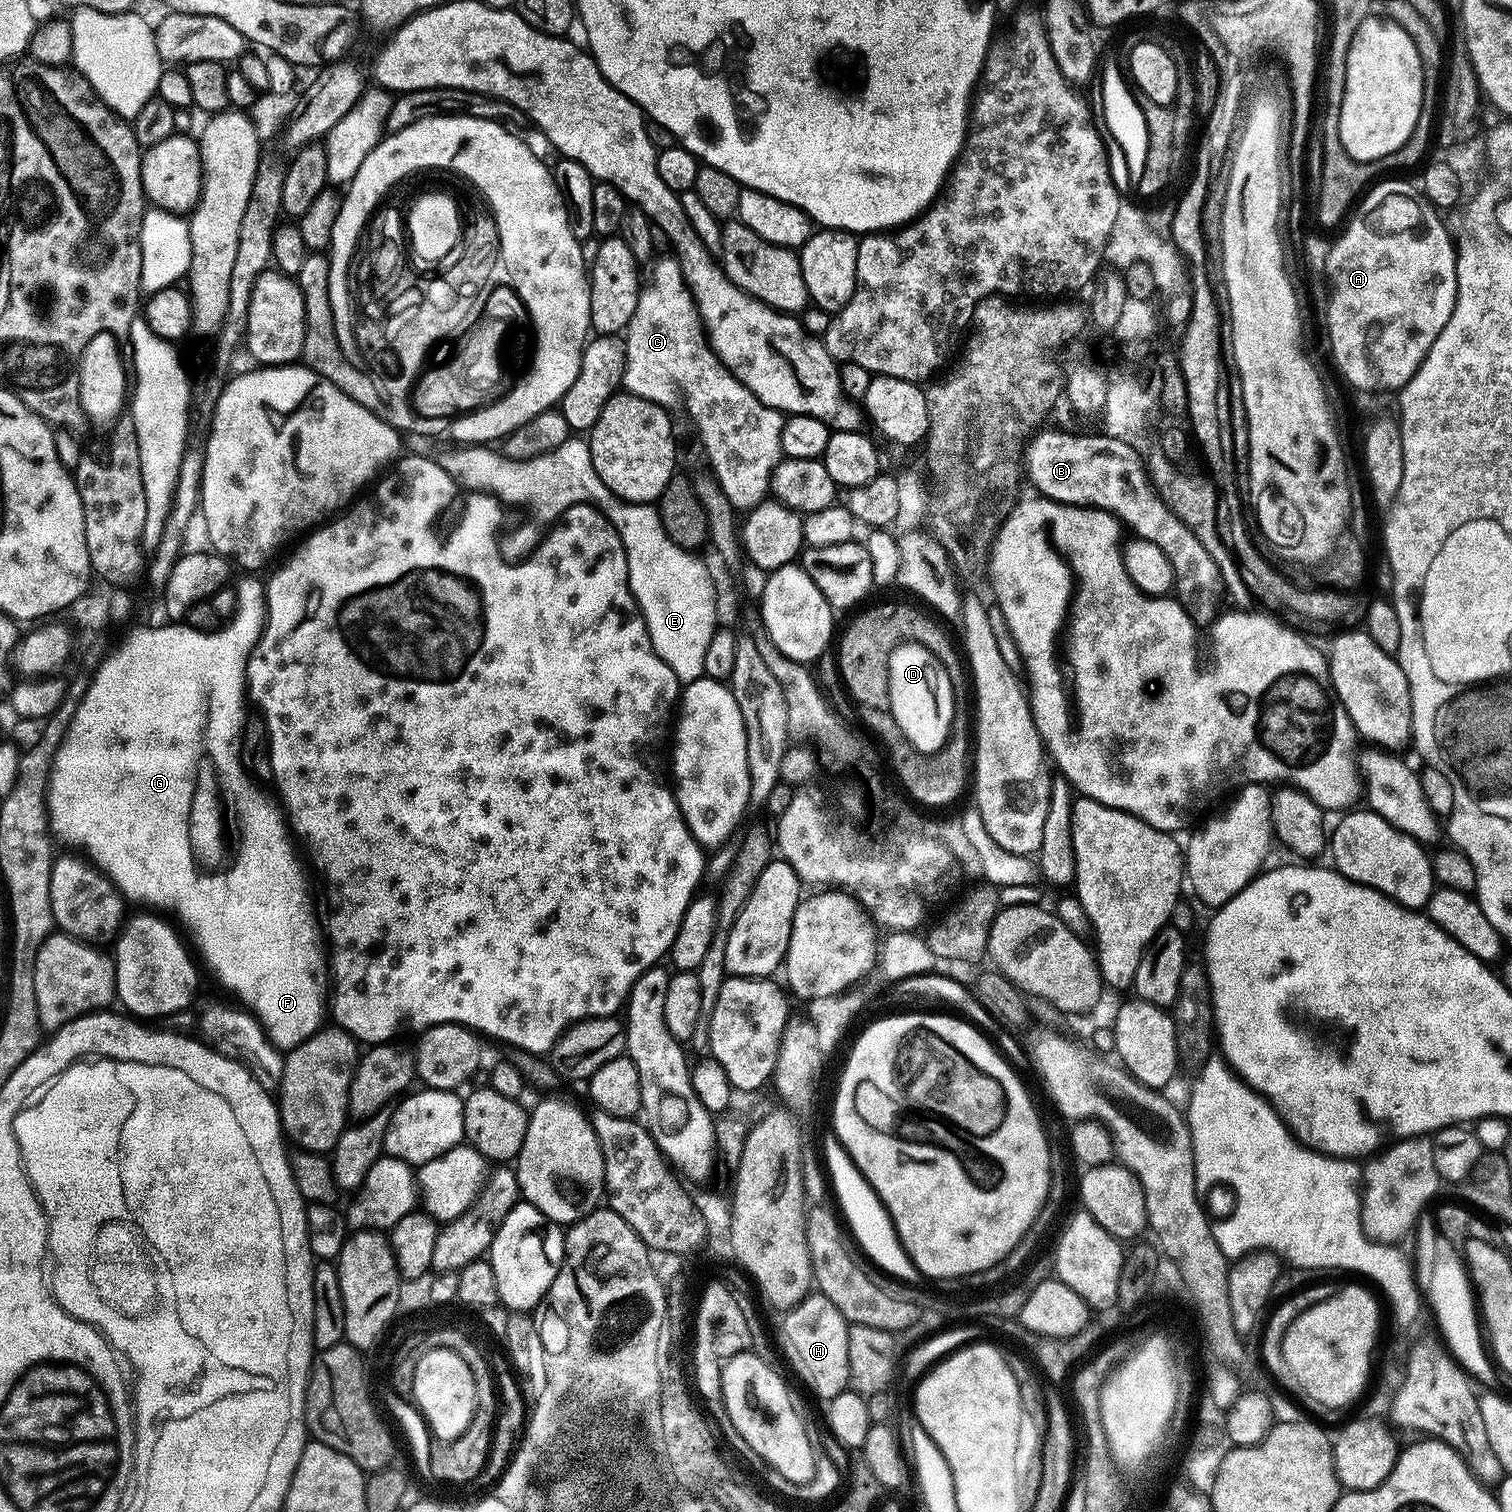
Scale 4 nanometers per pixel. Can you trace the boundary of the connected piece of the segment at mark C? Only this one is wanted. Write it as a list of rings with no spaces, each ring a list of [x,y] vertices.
[[[668,258],[668,260],[657,259],[651,265],[652,278],[648,284],[645,283],[640,289],[640,297],[638,298],[638,306],[634,306],[634,318],[630,318],[626,335],[623,337],[624,349],[626,350],[626,358],[624,359],[624,383],[622,385],[623,391],[633,392],[635,396],[641,396],[647,400],[652,400],[654,403],[661,406],[667,405],[667,400],[672,400],[676,396],[676,384],[684,391],[688,400],[688,408],[692,414],[693,420],[696,422],[696,428],[700,431],[700,440],[704,443],[704,452],[708,455],[708,460],[712,463],[710,469],[711,475],[715,477],[720,489],[725,492],[726,498],[736,510],[751,510],[756,505],[761,504],[762,501],[769,495],[770,485],[772,483],[772,472],[776,469],[776,463],[782,459],[782,426],[784,425],[786,416],[785,413],[779,412],[777,408],[771,408],[762,403],[754,394],[750,394],[750,390],[746,390],[746,386],[742,386],[742,382],[738,382],[738,378],[734,378],[729,372],[727,366],[717,358],[716,353],[712,351],[712,346],[708,342],[707,335],[703,324],[700,322],[700,312],[696,309],[694,298],[690,294],[690,290],[684,281],[684,275],[680,269],[680,264],[675,258]]]

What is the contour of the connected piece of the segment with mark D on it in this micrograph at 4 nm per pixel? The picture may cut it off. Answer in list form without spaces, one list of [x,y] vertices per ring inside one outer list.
[[[905,642],[890,654],[888,663],[888,707],[887,711],[898,722],[902,734],[920,752],[936,752],[948,740],[951,724],[956,714],[956,698],[951,680],[942,662],[922,644]]]

